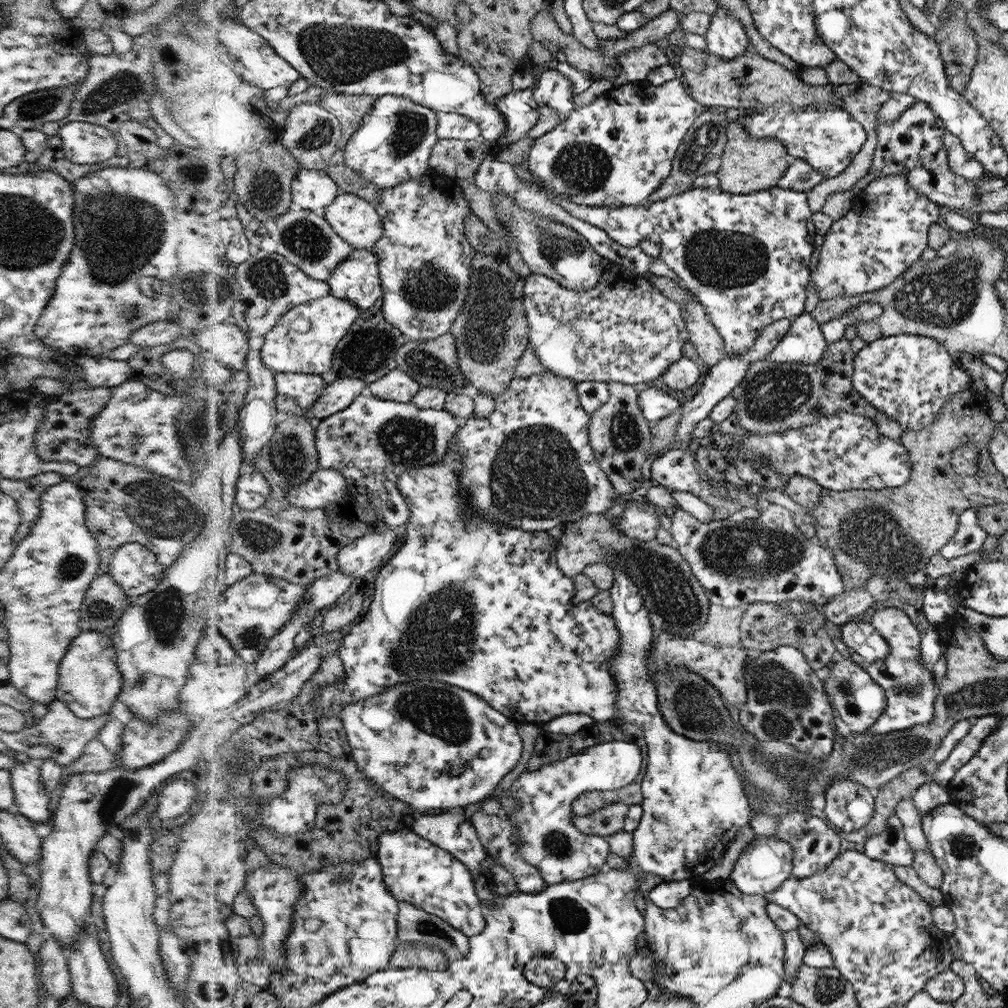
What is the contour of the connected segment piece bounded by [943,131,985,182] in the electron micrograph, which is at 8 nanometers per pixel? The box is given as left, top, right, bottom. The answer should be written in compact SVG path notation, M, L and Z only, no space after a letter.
M946 131L944 146L947 150L950 170L958 176L963 176L970 182L977 182L983 177L985 168L963 146L961 140L951 132Z

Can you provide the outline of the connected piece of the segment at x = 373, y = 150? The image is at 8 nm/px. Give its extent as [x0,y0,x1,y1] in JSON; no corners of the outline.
[346,95,440,188]

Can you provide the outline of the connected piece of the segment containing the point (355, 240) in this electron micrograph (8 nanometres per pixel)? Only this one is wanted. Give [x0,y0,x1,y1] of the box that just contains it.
[326,192,387,251]

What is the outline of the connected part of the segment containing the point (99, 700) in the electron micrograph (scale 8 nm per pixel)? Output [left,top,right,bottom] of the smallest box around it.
[55,630,122,719]

